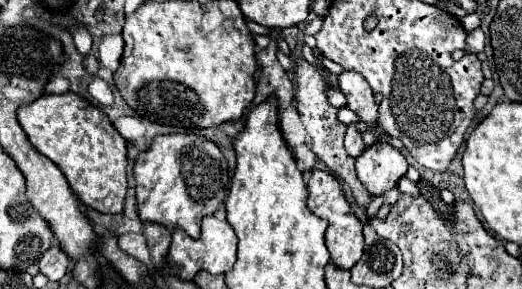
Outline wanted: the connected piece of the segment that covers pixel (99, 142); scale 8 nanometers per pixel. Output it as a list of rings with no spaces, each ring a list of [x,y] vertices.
[[[73,92],[65,94],[47,94],[39,96],[35,102],[21,106],[17,110],[17,118],[21,128],[25,130],[31,144],[49,160],[53,160],[61,172],[65,174],[69,186],[79,196],[79,200],[85,206],[95,208],[103,214],[119,214],[125,206],[125,194],[127,194],[127,142],[121,138],[121,134],[115,130],[115,126],[109,122],[109,116],[101,112],[99,108],[93,108],[87,100]]]

